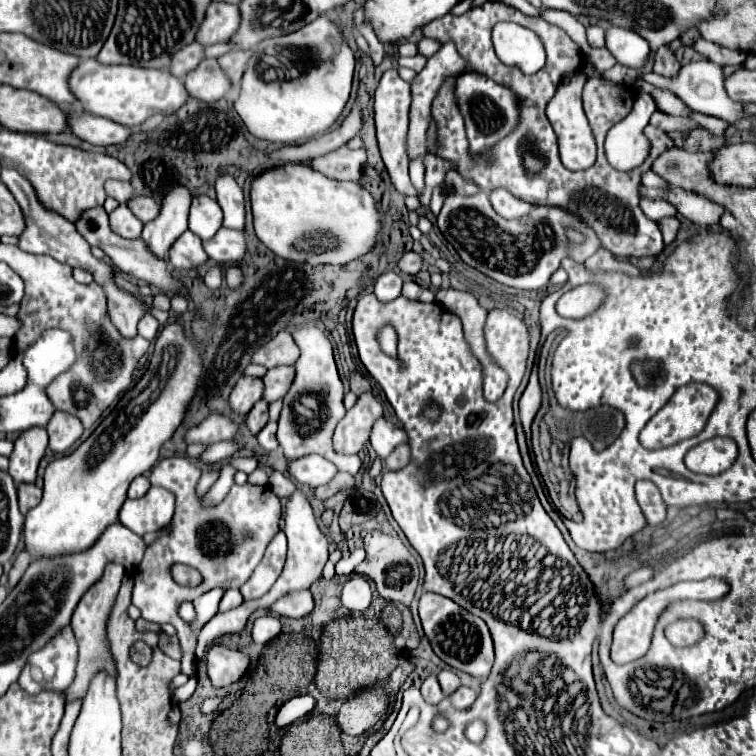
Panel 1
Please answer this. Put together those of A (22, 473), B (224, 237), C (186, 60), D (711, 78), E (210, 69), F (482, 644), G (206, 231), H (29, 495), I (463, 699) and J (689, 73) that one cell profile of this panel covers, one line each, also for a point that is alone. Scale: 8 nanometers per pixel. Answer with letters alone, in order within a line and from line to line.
A
B
C
D J
E
F
G
H
I

